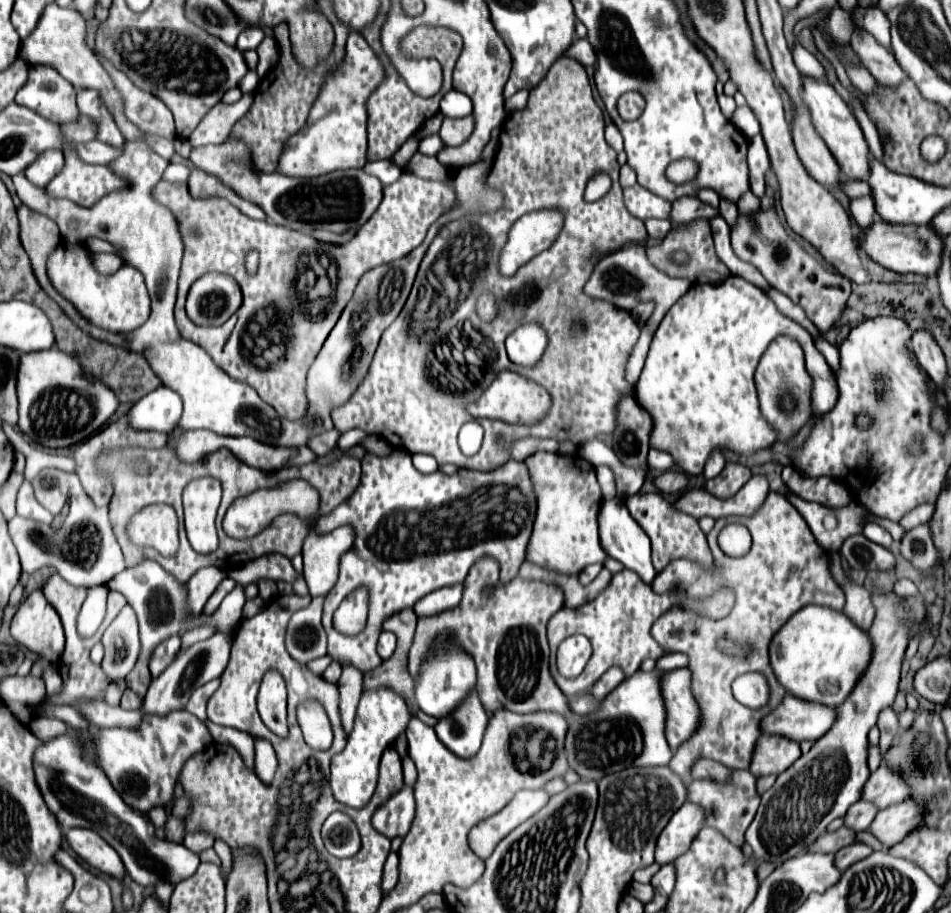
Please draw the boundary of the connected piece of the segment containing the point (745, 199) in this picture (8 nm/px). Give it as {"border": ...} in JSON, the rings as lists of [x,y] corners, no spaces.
{"border":[[[748,191],[746,195],[742,195],[738,199],[738,211],[740,213],[754,213],[758,209],[760,209],[760,201],[758,201],[758,197],[752,191]]]}

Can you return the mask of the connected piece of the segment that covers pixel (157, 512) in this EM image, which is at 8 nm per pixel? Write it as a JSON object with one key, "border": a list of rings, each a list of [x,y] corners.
{"border":[[[148,505],[128,521],[128,539],[136,547],[152,547],[162,557],[178,553],[178,517],[170,505]]]}

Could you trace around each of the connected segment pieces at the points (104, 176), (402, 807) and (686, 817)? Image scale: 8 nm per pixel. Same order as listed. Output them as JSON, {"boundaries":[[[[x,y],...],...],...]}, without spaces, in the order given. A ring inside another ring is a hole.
{"boundaries":[[[[72,147],[64,151],[64,159],[62,171],[46,185],[46,193],[54,199],[68,199],[76,205],[92,207],[106,197],[106,193],[114,193],[128,183],[126,177],[106,165],[84,163]]],[[[404,785],[398,793],[394,793],[372,817],[372,825],[382,835],[394,839],[398,835],[406,835],[414,817],[414,795],[412,787]]],[[[684,803],[658,837],[656,863],[666,865],[690,849],[690,843],[704,827],[704,813],[694,803]]]]}

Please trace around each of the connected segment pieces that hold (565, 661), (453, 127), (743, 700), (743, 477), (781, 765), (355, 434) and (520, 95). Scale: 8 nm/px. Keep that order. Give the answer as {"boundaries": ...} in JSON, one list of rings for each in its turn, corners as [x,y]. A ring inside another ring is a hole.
{"boundaries":[[[[572,635],[564,639],[558,647],[558,671],[564,677],[578,677],[586,667],[588,639],[582,635]]],[[[468,115],[464,119],[444,119],[440,137],[444,139],[446,145],[462,145],[470,133],[474,131],[474,117]]],[[[746,673],[746,675],[740,675],[732,683],[732,691],[734,691],[734,697],[742,705],[751,709],[759,709],[766,705],[770,695],[766,677],[762,673]]],[[[728,463],[722,473],[710,481],[706,481],[704,489],[714,497],[728,499],[740,491],[740,487],[750,479],[750,469],[738,463]]],[[[762,735],[758,739],[754,759],[750,765],[750,771],[754,777],[762,775],[780,775],[786,771],[796,759],[800,757],[800,745],[794,739],[788,739],[784,735]]],[[[352,429],[352,431],[346,431],[340,435],[340,441],[338,441],[338,449],[350,449],[354,445],[358,445],[362,439],[366,439],[368,435],[362,431],[362,429]]],[[[522,89],[522,91],[518,91],[516,95],[512,95],[512,97],[508,99],[506,109],[510,109],[510,111],[514,111],[514,109],[522,109],[522,107],[526,105],[526,101],[528,101],[528,89]]]]}

